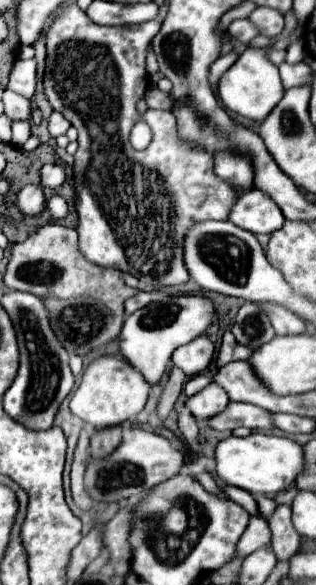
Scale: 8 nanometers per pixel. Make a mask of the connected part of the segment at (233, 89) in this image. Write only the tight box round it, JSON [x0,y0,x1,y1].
[218,48,284,122]

